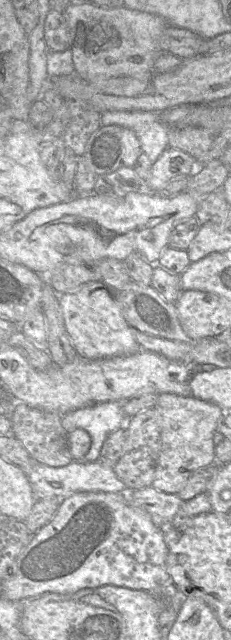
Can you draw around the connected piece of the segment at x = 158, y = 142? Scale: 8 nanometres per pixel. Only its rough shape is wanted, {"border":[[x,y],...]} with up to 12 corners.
{"border":[[105,111],[103,126],[132,130],[154,163],[169,147],[169,127],[152,111]]}

